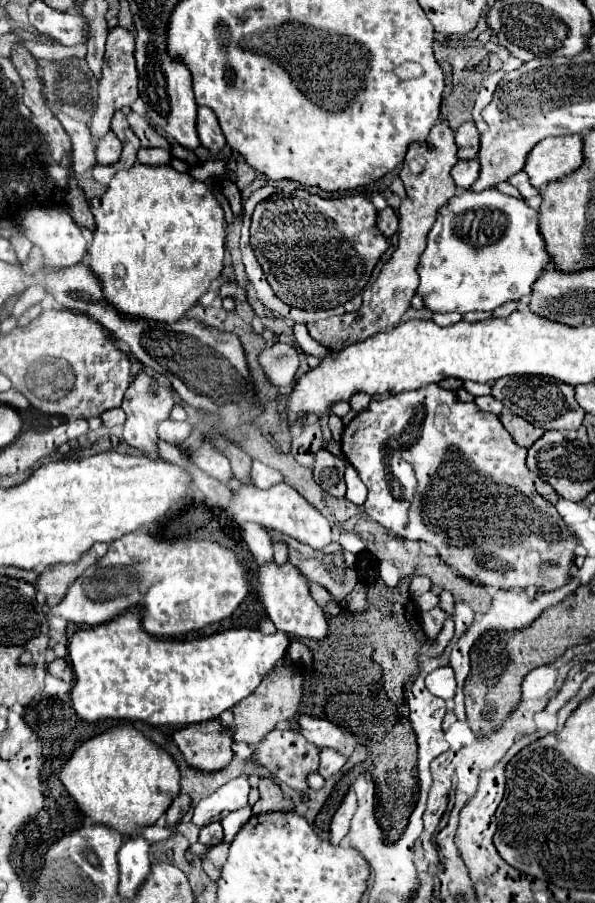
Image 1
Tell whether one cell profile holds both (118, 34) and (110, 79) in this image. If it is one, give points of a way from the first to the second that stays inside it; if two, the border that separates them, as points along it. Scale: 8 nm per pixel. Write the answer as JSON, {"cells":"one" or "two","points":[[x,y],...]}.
{"cells":"one","points":[[111,42],[114,77]]}

